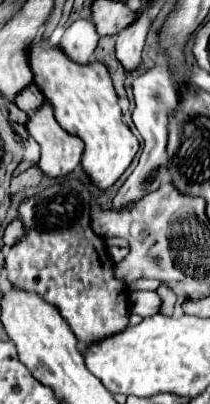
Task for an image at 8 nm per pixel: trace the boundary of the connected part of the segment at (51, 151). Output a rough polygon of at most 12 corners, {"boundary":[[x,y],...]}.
{"boundary":[[47,99],[29,115],[27,133],[41,147],[39,169],[65,177],[83,143],[59,127]]}

